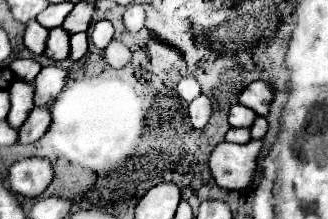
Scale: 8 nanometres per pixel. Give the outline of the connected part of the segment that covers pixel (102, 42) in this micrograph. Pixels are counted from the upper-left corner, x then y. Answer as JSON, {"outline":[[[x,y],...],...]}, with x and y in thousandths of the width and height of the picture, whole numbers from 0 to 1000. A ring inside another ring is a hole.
{"outline":[[[308,91],[308,100],[290,100],[284,110],[284,146],[277,146],[277,183],[296,219],[320,219],[338,183],[345,183],[345,155],[351,155],[351,128],[338,100],[326,91]]]}

